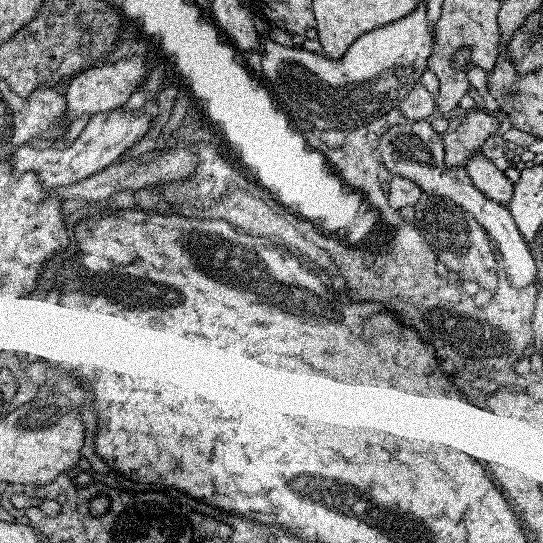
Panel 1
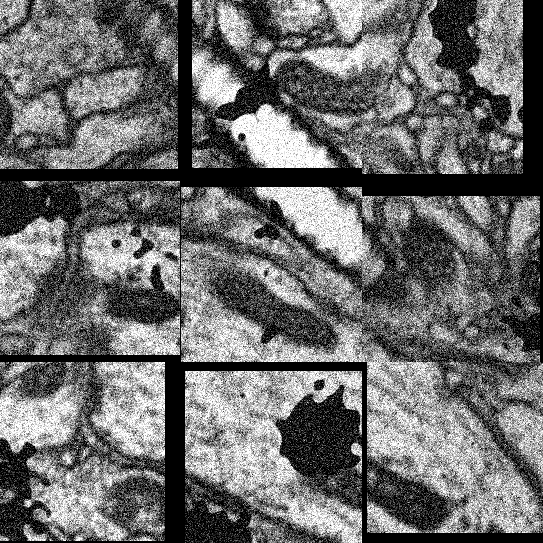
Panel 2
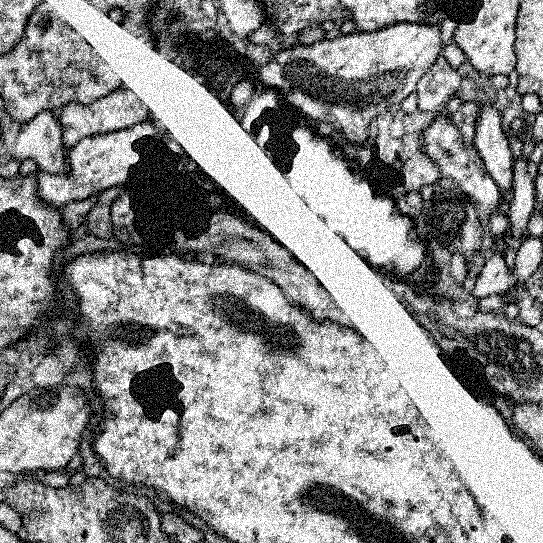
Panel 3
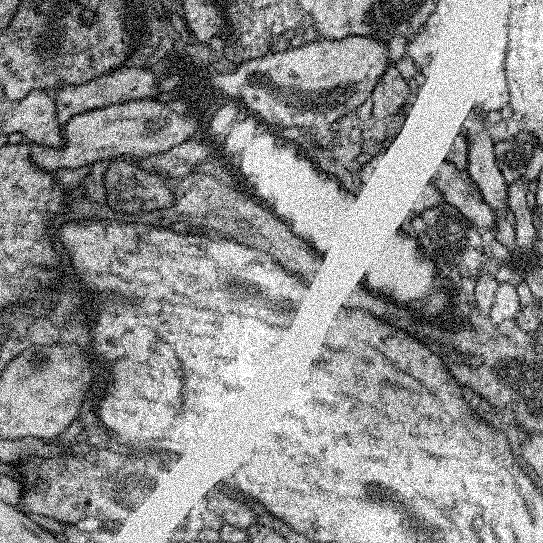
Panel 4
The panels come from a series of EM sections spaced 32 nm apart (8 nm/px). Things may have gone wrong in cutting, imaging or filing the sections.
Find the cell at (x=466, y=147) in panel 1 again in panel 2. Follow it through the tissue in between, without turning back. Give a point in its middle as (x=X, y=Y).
(x=430, y=134)

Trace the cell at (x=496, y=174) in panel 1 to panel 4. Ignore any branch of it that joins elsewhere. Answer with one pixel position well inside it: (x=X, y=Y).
(x=482, y=167)

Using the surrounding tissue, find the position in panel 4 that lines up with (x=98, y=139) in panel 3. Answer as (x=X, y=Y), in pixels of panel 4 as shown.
(x=92, y=114)

